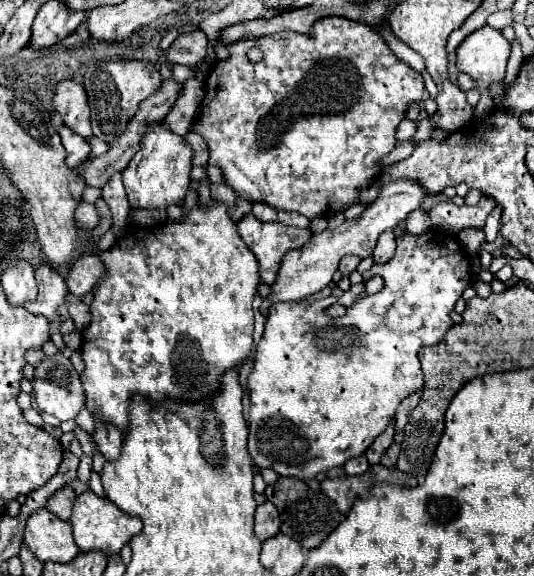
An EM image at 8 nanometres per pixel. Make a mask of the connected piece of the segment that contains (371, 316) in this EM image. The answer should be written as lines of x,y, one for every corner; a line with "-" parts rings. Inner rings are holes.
434,229
422,233
422,235
414,235
414,233
404,233
402,237
396,239
396,255
392,257
392,261
384,263
384,265
374,265
372,269
364,271
362,277
364,281
380,275
384,279
384,289
374,293
374,295
364,295
364,285
352,287
348,289
344,295
340,297
326,297
320,301
314,301
312,305
309,302
300,300
292,301
292,303
272,303
268,309
268,317
266,317
266,327
264,327
264,337
260,339
258,347
256,347
256,361
254,361
254,369
248,375
248,393
250,393
250,435
248,435
248,453
254,461
254,465
258,467
270,467
274,469
278,475
288,475
288,477
298,477
304,481
310,481
312,477
316,477
318,473
324,473
326,469
332,467
342,467
344,461
352,459
352,457
360,457
370,445
372,441
388,427
388,423
392,421
398,405
412,393
422,391
424,381
422,381
422,369
418,363
418,351
424,345
434,345
440,343
444,339
444,335
448,333
448,329
454,325
454,321
450,319
450,311
454,309
456,301
460,299
460,295
464,293
464,289
472,283
472,273
470,273
470,261
468,255
458,240
447,234
436,233
-
332,303
340,303
346,307
346,315
338,317
338,319
330,319
324,317
324,309

